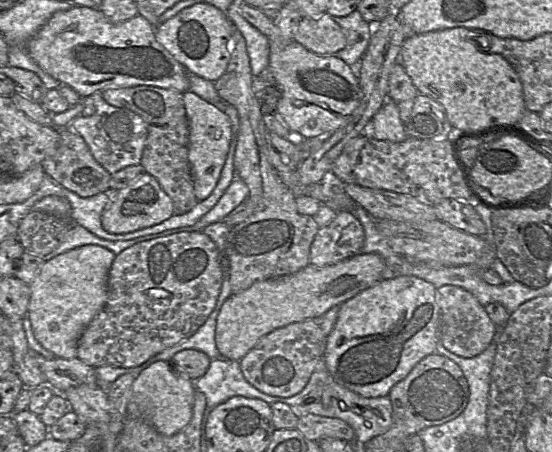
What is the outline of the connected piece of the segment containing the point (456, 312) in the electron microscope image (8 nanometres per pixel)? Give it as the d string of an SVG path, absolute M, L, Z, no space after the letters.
M441 286L436 290L436 302L440 313L439 342L445 349L457 356L472 358L491 344L497 326L472 293L456 286Z

